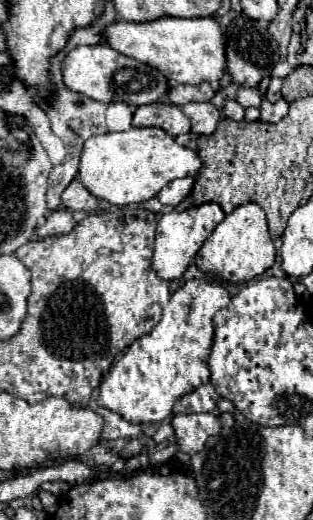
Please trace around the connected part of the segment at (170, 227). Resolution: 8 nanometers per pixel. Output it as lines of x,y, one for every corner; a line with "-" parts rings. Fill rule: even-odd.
204,203
200,207
192,207
182,213
172,211
162,215
156,229
156,245
154,245
154,259
152,259
152,269
156,271
156,275
160,275
160,279
166,281
180,279
188,269
188,265
192,263
198,249
204,245
208,235
216,229
216,225
222,219
224,219
224,211
220,209
218,203

